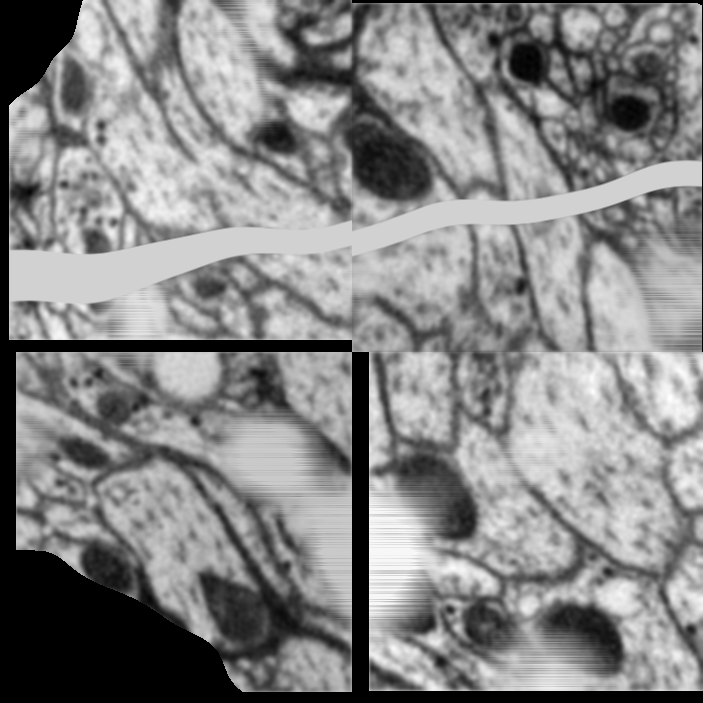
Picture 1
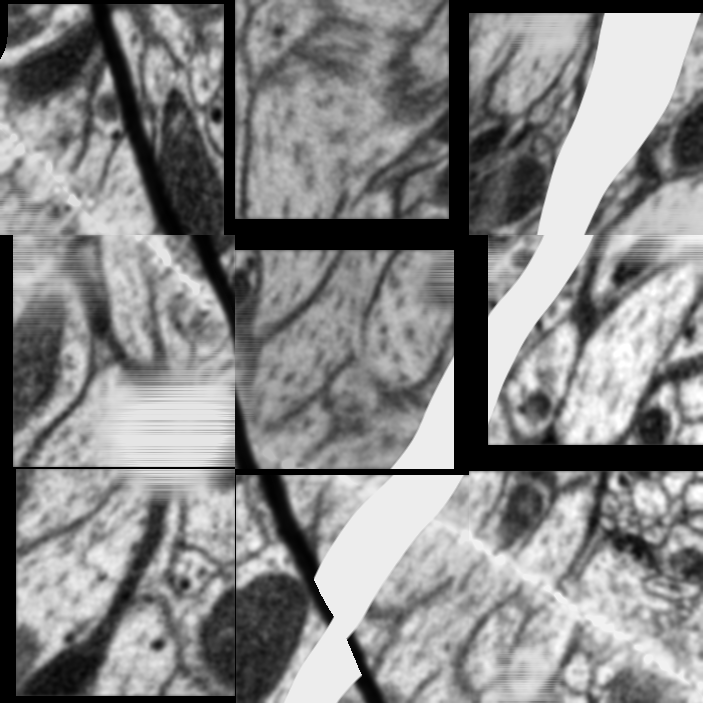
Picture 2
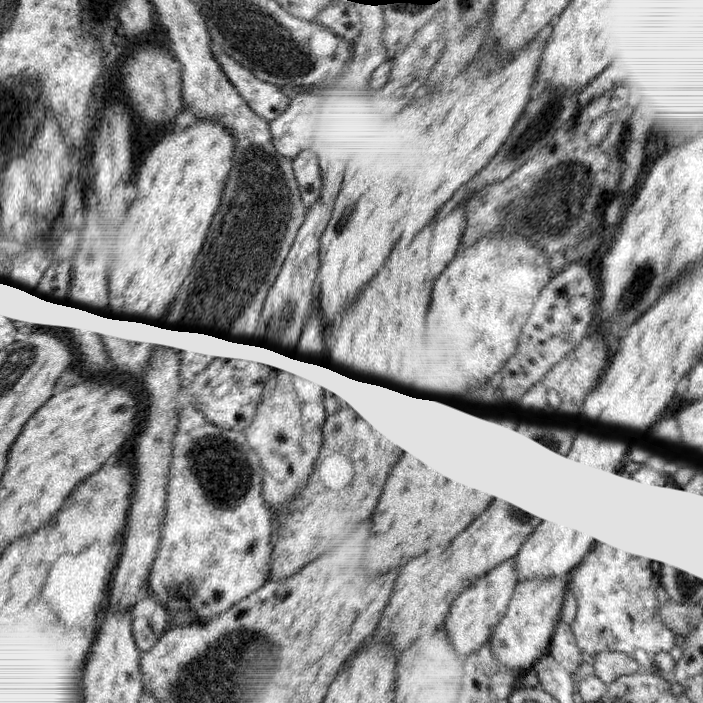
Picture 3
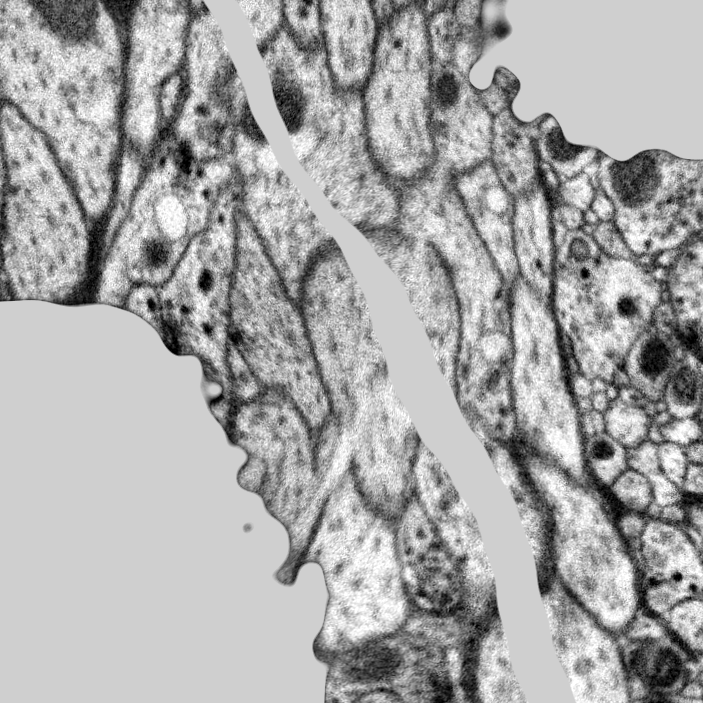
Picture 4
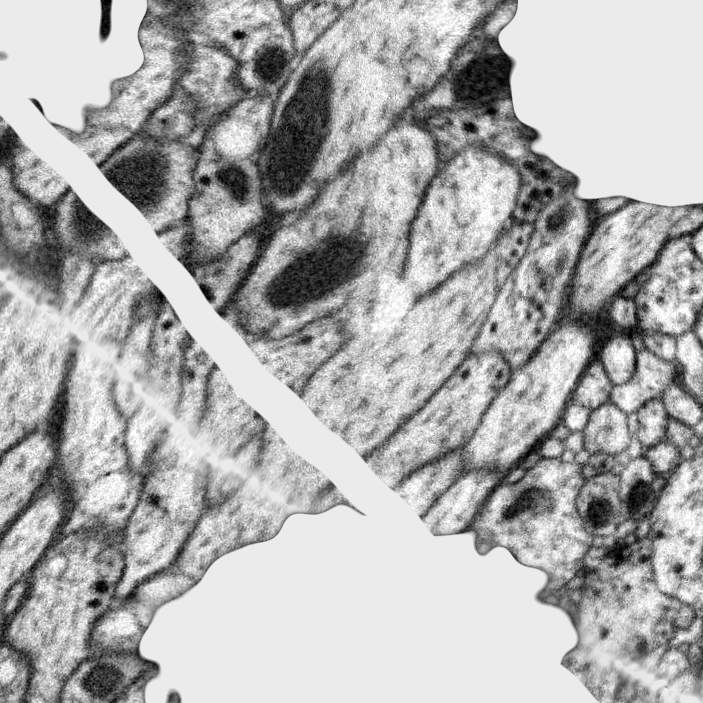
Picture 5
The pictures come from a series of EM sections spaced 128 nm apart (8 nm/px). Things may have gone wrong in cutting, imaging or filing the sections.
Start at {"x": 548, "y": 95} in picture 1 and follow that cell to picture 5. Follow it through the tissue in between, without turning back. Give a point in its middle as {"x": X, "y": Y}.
{"x": 608, "y": 432}

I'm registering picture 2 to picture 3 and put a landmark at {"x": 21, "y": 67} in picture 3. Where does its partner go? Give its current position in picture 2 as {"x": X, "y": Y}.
{"x": 54, "y": 49}

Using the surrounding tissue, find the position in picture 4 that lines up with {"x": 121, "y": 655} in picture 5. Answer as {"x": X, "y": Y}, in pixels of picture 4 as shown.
{"x": 301, "y": 66}

